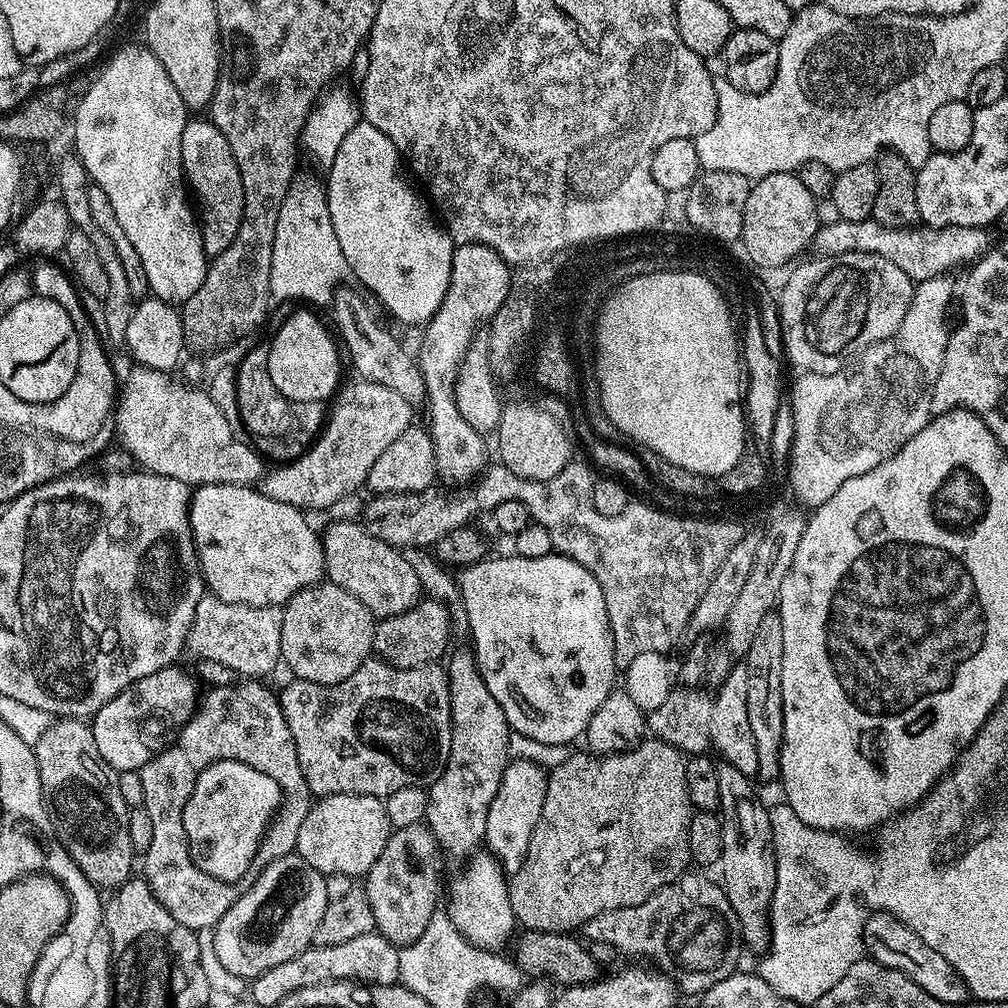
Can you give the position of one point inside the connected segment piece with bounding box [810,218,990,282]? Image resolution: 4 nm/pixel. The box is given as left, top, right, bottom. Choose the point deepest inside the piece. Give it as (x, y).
(921, 252)

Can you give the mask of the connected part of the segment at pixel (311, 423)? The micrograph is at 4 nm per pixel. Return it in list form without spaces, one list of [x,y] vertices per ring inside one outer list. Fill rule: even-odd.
[[[262,342],[257,348],[250,349],[240,364],[235,365],[235,370],[240,421],[249,433],[252,431],[254,435],[265,436],[268,440],[293,440],[296,444],[303,440],[312,442],[319,437],[326,423],[325,405],[321,402],[294,402],[279,392],[274,382],[270,382],[267,343]]]

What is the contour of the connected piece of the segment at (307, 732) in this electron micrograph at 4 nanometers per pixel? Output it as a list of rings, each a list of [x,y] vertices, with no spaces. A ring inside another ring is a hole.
[[[369,658],[350,678],[337,684],[315,684],[295,678],[289,681],[284,689],[279,689],[280,705],[313,797],[354,794],[383,798],[402,790],[402,786],[430,786],[442,774],[450,754],[452,719],[448,673],[439,663],[400,669],[383,658]]]

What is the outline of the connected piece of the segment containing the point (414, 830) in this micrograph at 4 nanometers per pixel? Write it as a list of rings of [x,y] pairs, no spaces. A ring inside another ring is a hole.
[[[427,823],[402,826],[389,835],[378,862],[366,873],[362,887],[370,898],[370,910],[374,910],[375,931],[391,944],[403,946],[422,938],[430,918],[438,910],[436,899],[441,899],[442,882],[436,869],[438,845]]]

